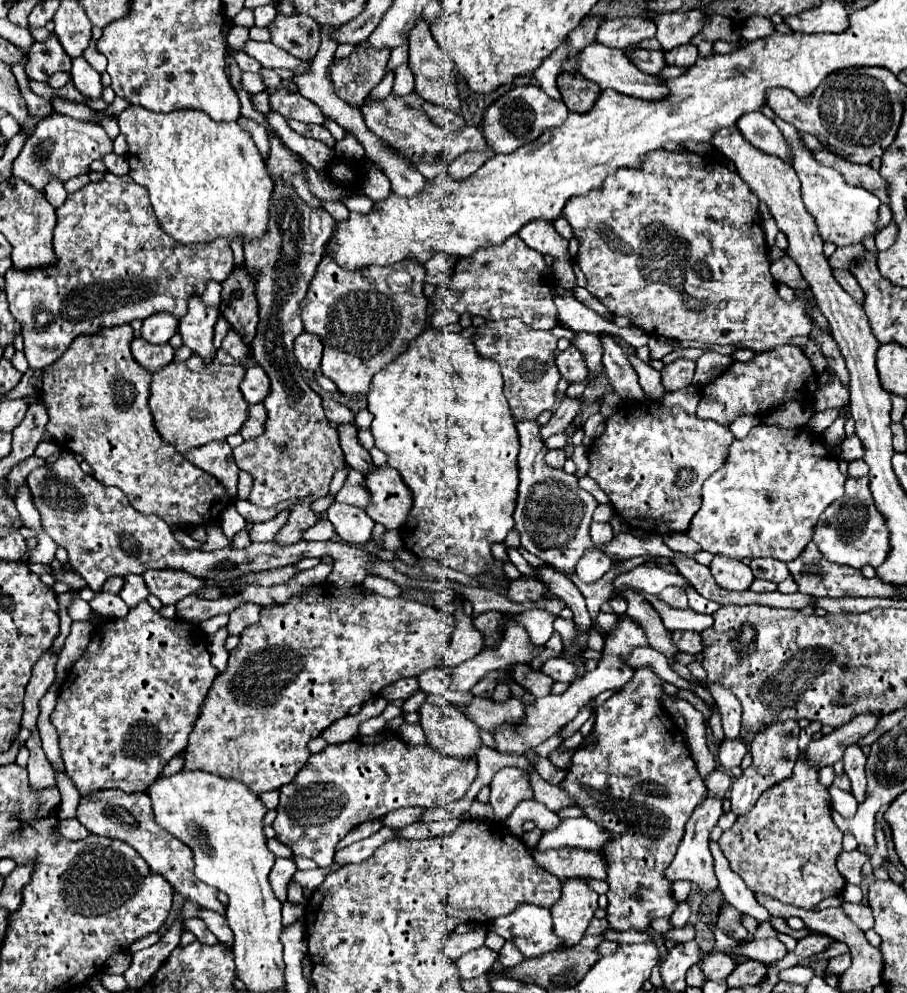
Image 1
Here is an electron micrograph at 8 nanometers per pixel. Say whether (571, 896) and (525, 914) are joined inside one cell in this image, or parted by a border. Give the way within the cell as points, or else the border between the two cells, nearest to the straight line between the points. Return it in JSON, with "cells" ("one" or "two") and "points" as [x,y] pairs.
{"cells":"two","points":[[550,908],[553,919],[553,932],[561,939],[562,947]]}

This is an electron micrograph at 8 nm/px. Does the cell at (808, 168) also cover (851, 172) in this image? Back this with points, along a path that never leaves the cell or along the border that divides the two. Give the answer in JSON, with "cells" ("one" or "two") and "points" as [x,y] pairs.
{"cells":"two","points":[[812,151],[816,161],[836,169],[838,173],[842,174],[844,181],[847,181],[848,185],[867,189],[876,197],[879,197],[881,203]]}

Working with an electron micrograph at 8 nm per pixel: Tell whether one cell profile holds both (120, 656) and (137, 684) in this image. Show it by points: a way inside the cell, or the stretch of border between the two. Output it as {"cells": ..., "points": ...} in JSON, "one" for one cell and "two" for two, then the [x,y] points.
{"cells":"one","points":[[137,663]]}

